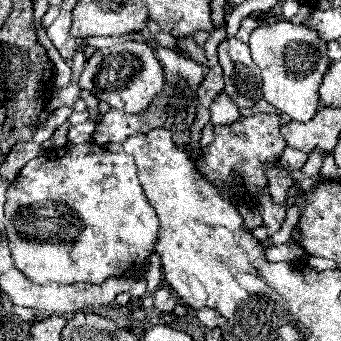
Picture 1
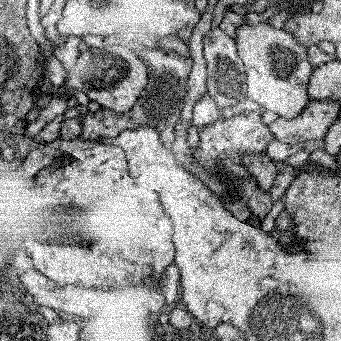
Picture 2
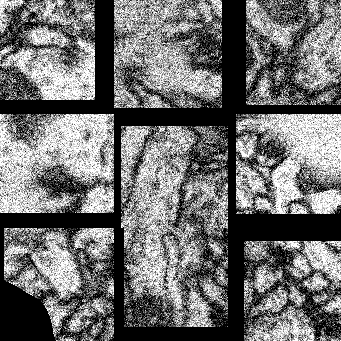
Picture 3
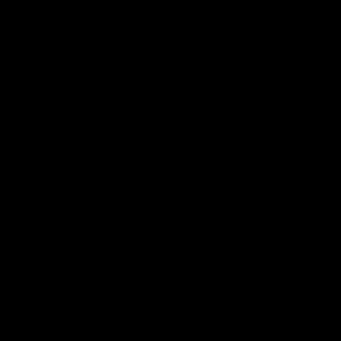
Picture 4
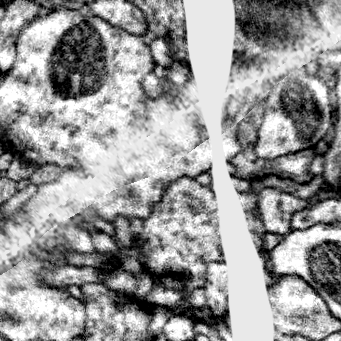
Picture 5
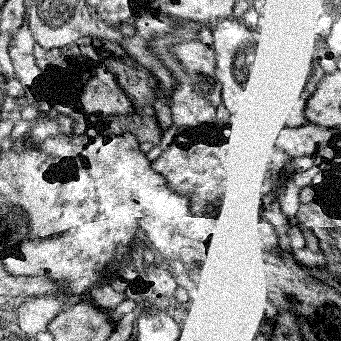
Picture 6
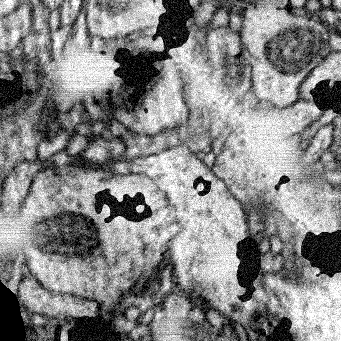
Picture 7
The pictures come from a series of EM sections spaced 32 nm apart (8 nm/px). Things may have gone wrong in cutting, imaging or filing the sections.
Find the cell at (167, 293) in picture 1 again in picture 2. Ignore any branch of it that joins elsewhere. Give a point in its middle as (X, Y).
(181, 319)

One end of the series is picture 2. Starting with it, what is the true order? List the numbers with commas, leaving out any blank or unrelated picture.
2, 1, 3, 7, 6, 5

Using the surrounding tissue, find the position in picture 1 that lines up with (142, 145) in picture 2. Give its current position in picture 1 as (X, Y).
(153, 150)

